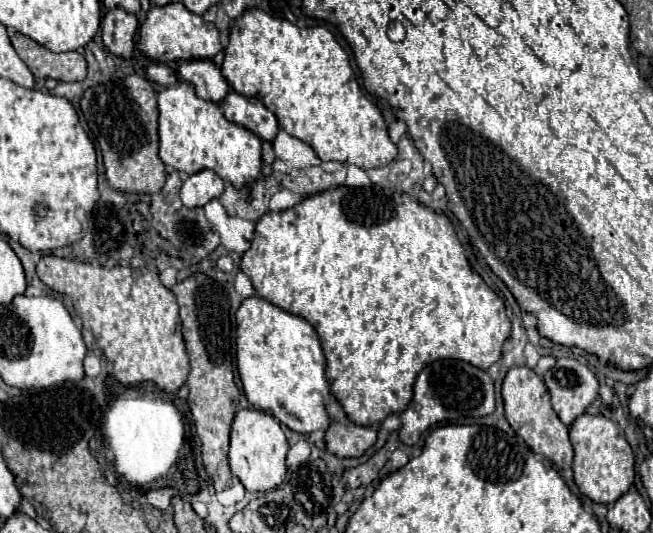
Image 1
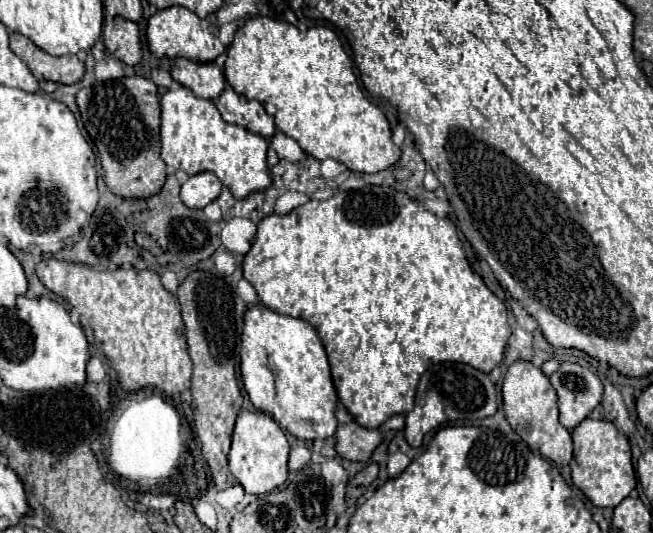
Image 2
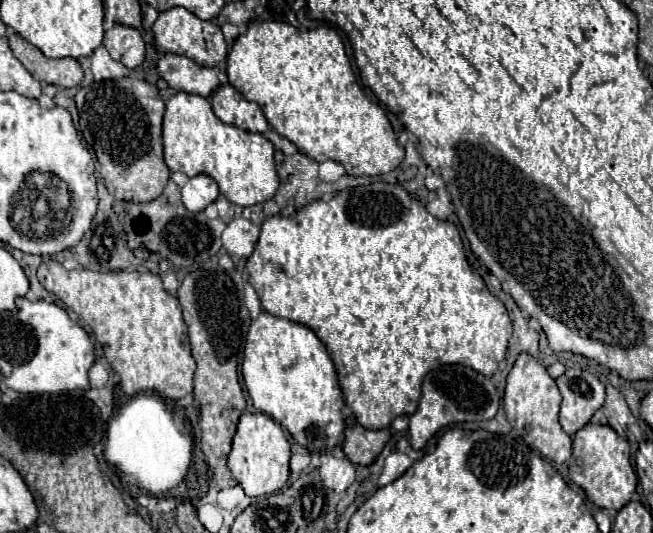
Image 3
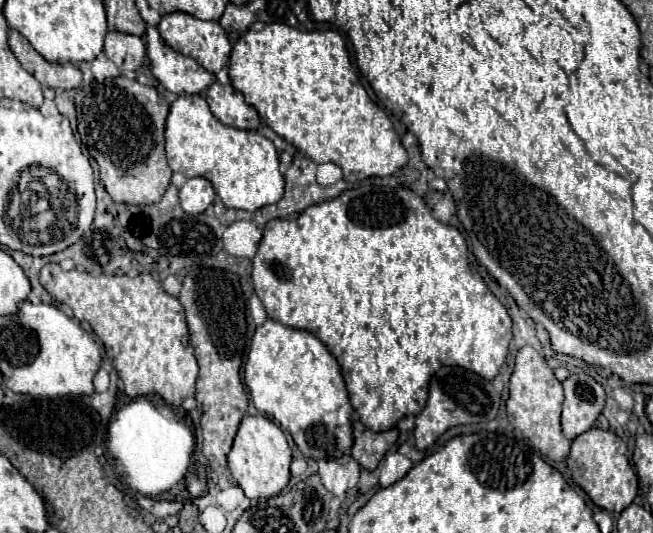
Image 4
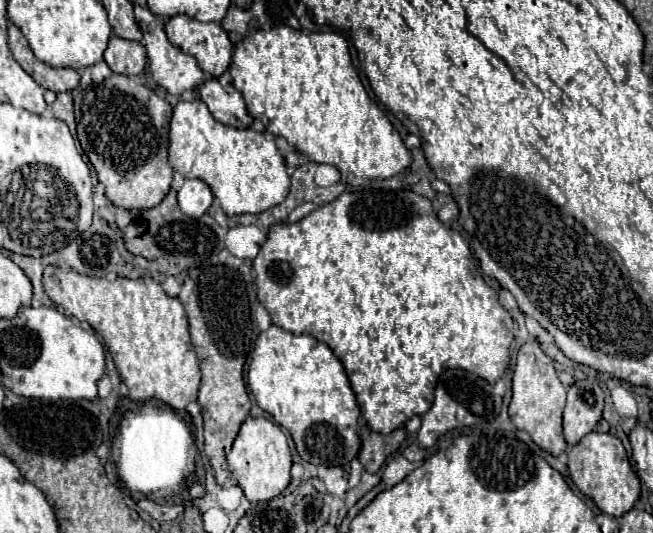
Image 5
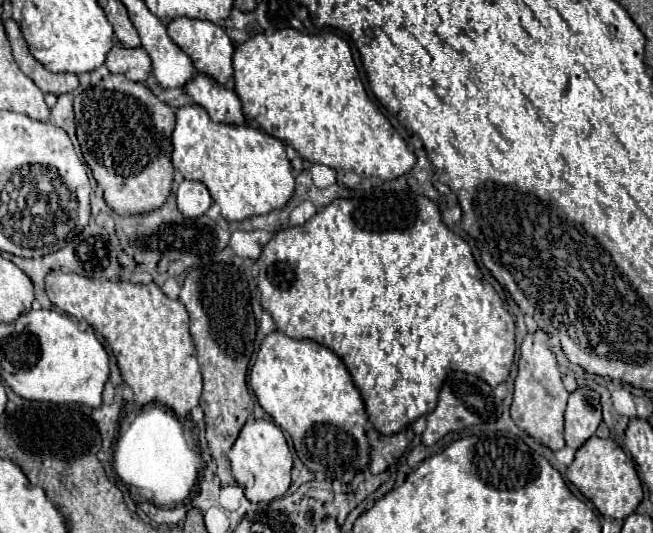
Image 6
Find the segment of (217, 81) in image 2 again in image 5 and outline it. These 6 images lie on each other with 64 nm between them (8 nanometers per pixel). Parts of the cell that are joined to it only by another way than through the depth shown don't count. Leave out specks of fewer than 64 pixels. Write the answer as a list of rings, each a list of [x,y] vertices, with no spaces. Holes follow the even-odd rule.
[[[134,2],[134,16],[136,16],[136,24],[140,26],[142,36],[144,36],[144,46],[148,50],[148,64],[150,64],[150,72],[152,72],[154,80],[162,88],[166,88],[170,94],[184,94],[184,92],[194,90],[206,78],[204,72],[198,68],[196,60],[190,54],[184,54],[180,48],[176,48],[168,42],[166,32],[164,32],[164,22],[158,20],[148,8]]]

